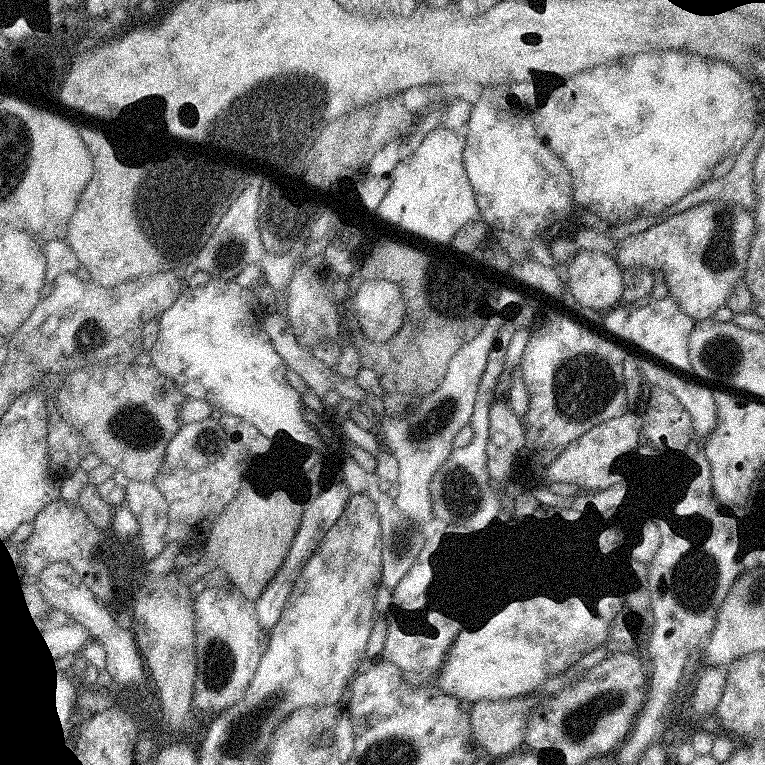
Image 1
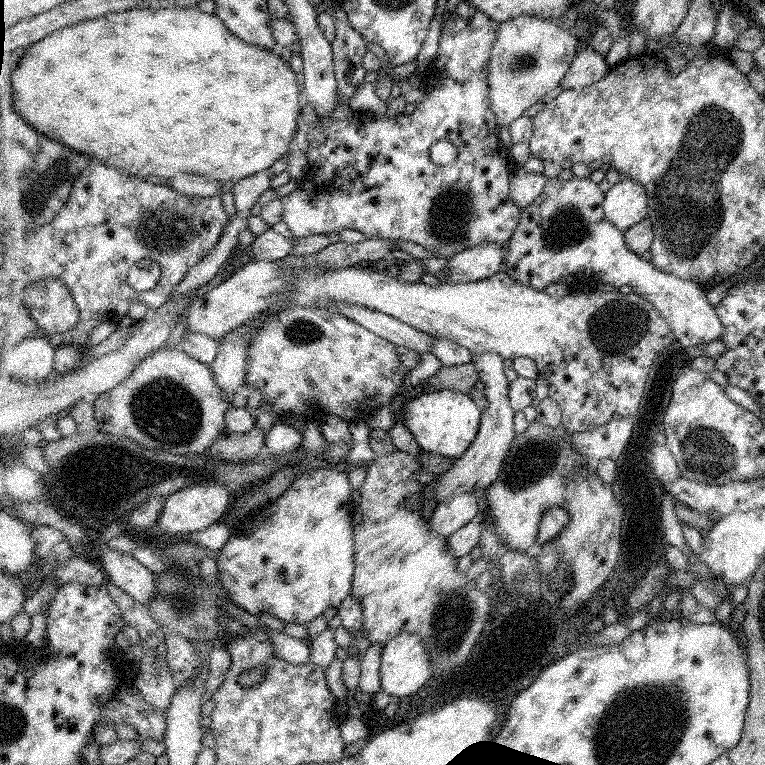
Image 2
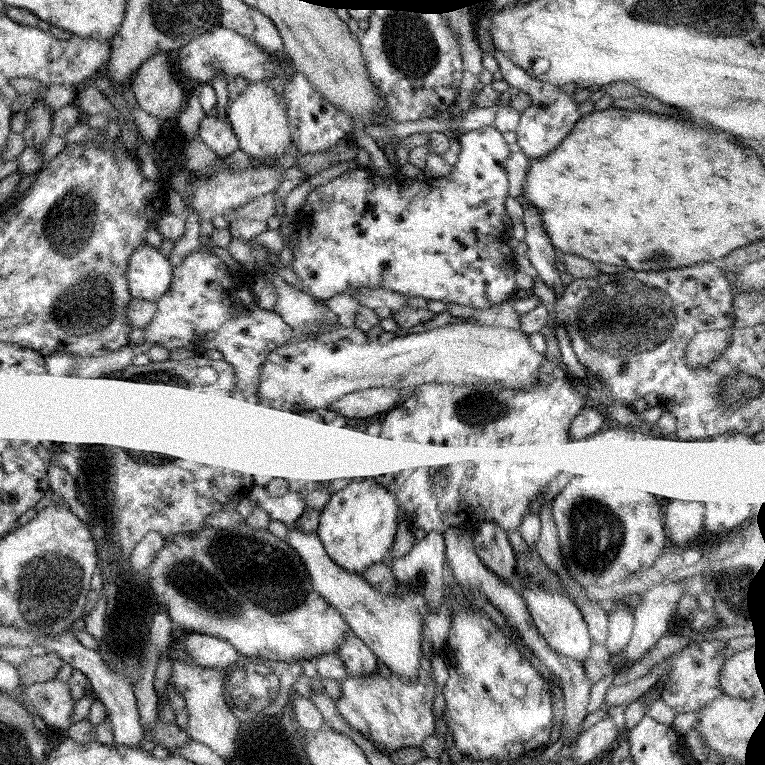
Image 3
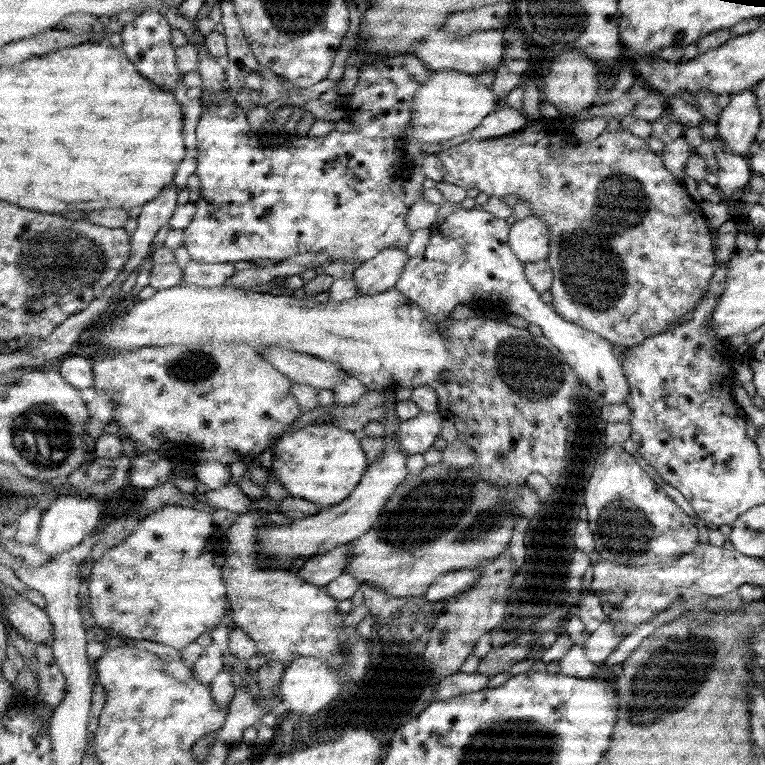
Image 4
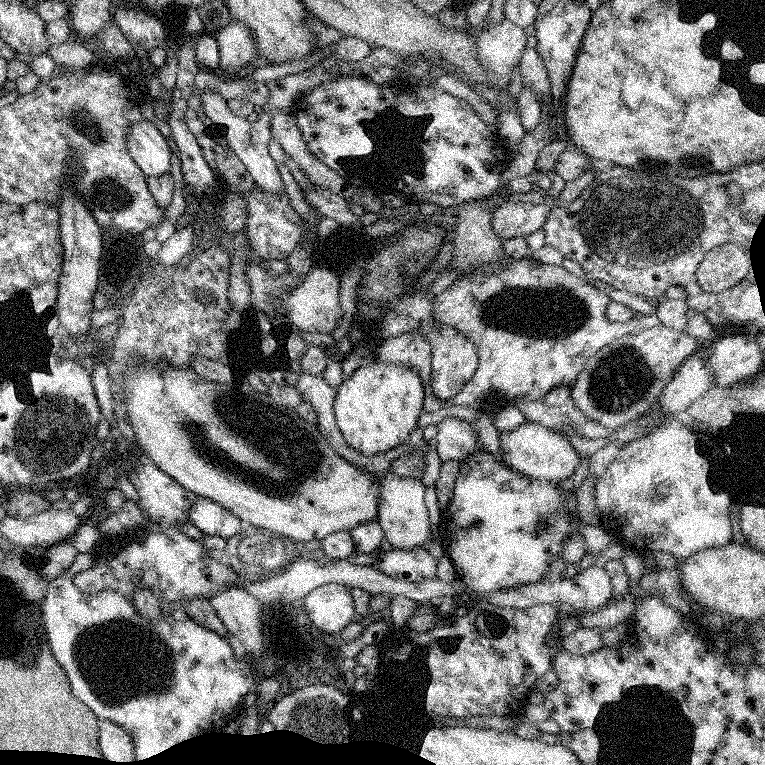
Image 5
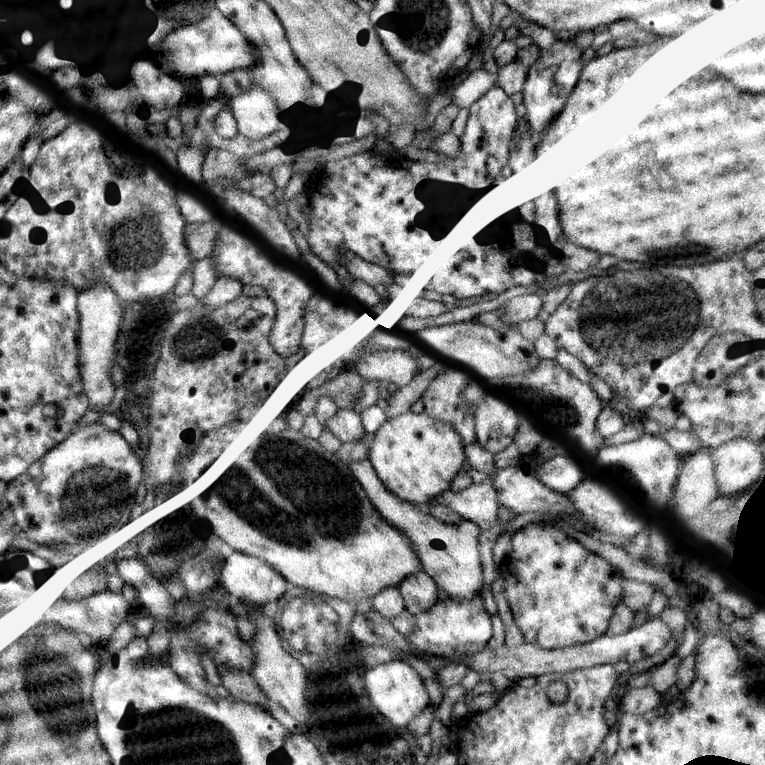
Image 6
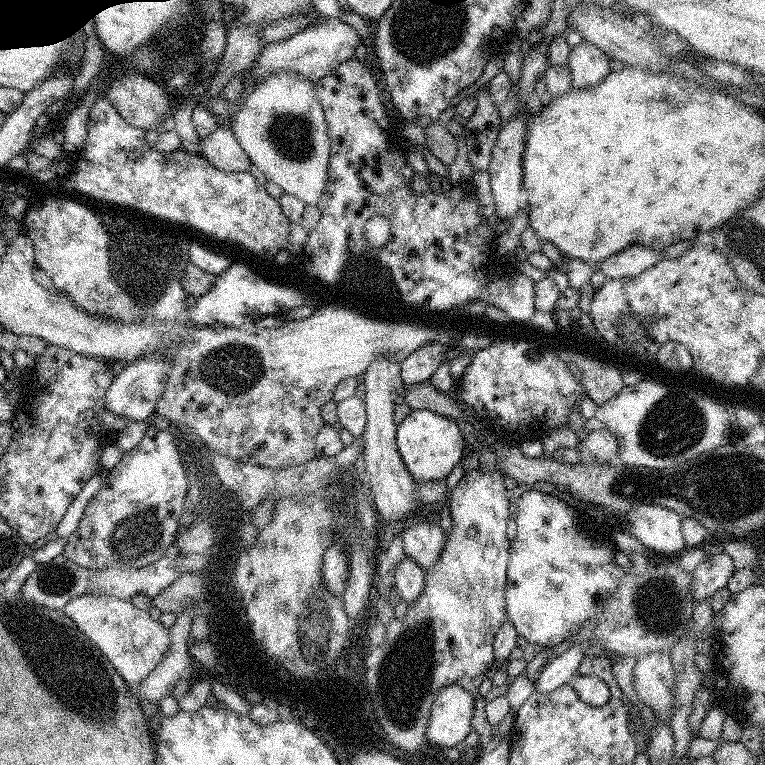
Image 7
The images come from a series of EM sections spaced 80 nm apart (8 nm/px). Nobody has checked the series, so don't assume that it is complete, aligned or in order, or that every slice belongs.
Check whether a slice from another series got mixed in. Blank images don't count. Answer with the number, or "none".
1

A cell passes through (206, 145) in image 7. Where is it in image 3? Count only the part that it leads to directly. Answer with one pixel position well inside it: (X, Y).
(214, 130)

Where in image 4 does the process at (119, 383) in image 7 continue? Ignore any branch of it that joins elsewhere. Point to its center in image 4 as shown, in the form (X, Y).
(469, 262)

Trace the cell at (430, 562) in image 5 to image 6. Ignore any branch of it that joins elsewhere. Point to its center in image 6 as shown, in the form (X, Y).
(447, 630)

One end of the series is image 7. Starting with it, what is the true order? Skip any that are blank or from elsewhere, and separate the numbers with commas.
7, 2, 4, 3, 6, 5

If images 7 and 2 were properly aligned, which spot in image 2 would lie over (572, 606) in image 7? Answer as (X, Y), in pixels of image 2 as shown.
(276, 587)

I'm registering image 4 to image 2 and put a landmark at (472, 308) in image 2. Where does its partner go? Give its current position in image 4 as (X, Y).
(365, 327)

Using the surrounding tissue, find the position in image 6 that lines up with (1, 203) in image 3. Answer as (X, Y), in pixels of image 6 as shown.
(55, 122)

